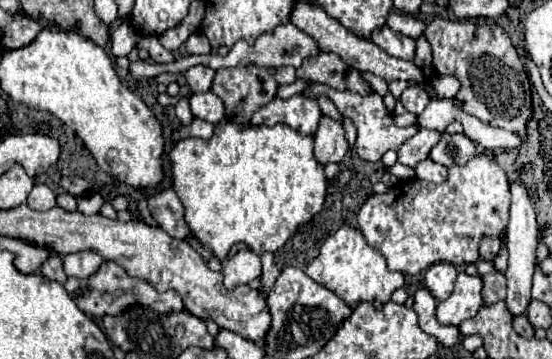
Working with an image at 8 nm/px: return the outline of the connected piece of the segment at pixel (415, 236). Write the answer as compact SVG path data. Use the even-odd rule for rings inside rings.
M475 156L465 166L451 166L445 182L441 184L411 178L405 182L395 182L385 194L369 196L357 214L357 230L371 248L385 256L387 268L401 274L417 274L435 262L467 266L479 260L479 242L483 236L501 238L505 234L509 220L509 200L509 182L501 166L487 156Z

